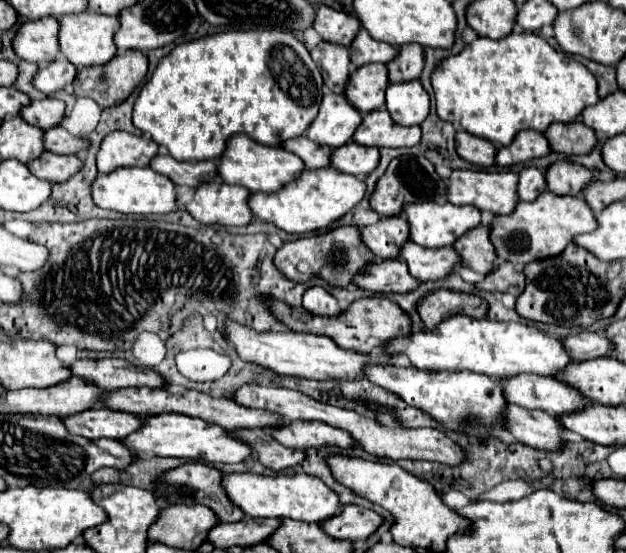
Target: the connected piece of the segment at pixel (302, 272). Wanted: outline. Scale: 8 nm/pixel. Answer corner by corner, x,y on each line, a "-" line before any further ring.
337,226
323,234
313,234
307,238
297,238
297,240
285,242
277,250
273,264
289,280
309,282
311,278
317,276
317,278
323,278
325,282
329,282
331,286
351,286
353,274
357,270
361,270
365,264
371,264
371,260
373,260
373,254
369,254
369,248
365,248
365,244
361,244
359,228

